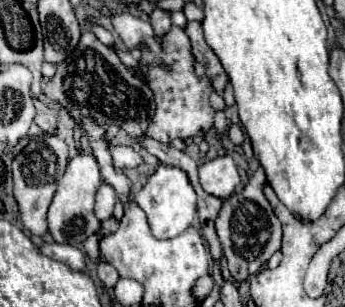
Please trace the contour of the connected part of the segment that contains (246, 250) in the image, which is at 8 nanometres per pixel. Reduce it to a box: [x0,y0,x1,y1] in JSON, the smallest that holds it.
[215,169,281,281]

